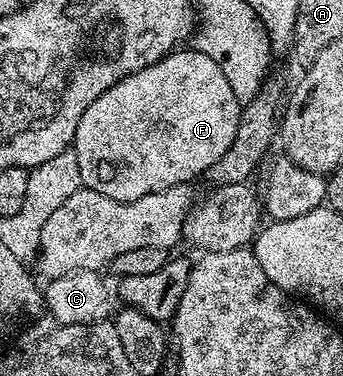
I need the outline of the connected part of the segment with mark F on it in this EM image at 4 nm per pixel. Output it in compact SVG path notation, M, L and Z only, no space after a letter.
M192 48L174 49L173 53L168 54L163 60L159 60L139 72L131 72L131 76L119 80L119 84L107 88L107 92L103 92L103 96L99 96L99 100L95 100L95 104L91 104L91 108L87 108L87 112L83 112L83 116L79 116L79 128L75 128L71 148L75 152L75 156L79 156L79 176L82 187L95 192L103 192L103 196L111 196L111 200L134 202L143 196L161 194L167 188L192 183L194 181L192 178L197 178L200 174L202 177L211 168L211 164L215 164L215 160L219 160L219 156L223 156L223 152L227 152L227 148L231 148L231 140L235 140L235 132L239 132L242 105L235 96L231 84L227 84L227 76L223 76L223 68L219 68L219 64L215 64L215 60L211 60L211 56Z

